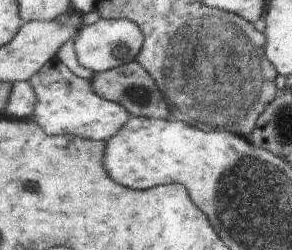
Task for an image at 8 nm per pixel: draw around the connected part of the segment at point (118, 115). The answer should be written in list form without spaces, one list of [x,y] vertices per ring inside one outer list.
[[[58,58],[44,63],[28,83],[36,95],[36,107],[31,118],[47,135],[72,135],[78,139],[105,141],[120,130],[128,121],[124,107],[100,97],[89,81],[76,77]]]

